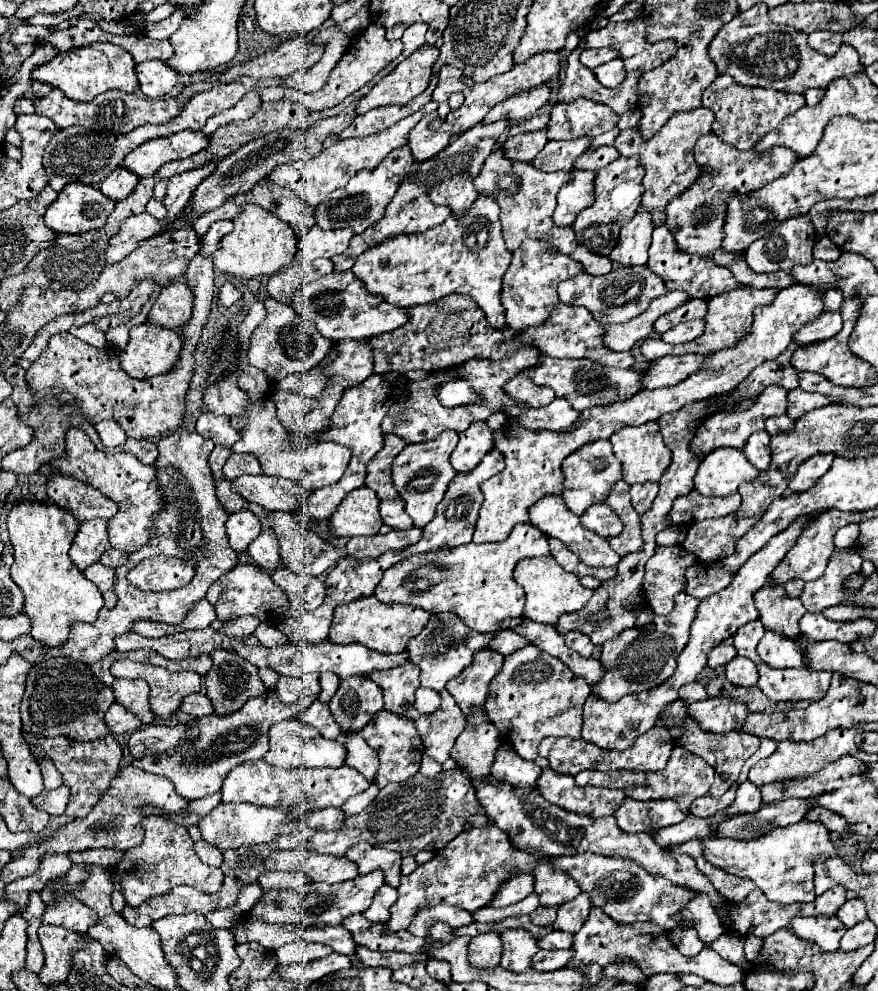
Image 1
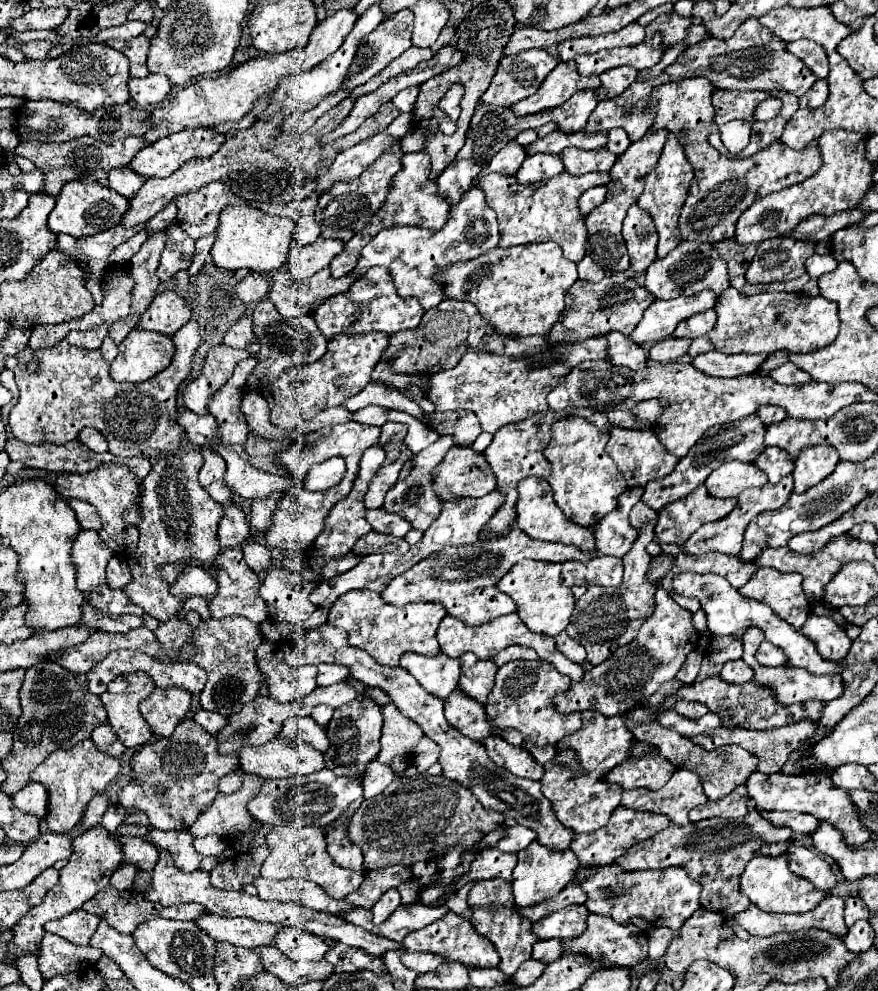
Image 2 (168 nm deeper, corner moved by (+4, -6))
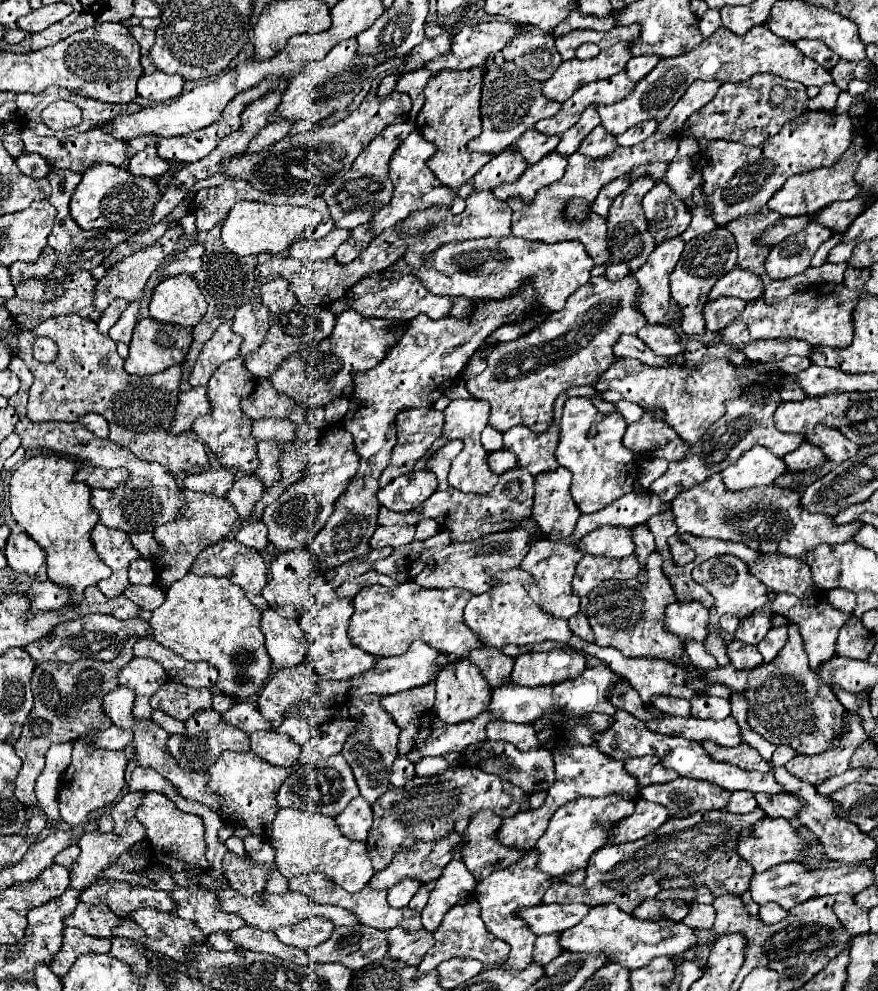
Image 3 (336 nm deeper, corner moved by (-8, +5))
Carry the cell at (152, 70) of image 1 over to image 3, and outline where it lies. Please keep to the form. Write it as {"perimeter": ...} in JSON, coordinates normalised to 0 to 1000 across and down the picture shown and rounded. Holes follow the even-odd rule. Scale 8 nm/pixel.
{"perimeter":[[[178,72],[173,76],[162,76],[157,80],[157,96],[173,104],[185,104],[191,100],[198,100],[207,94],[210,80],[205,76],[191,76],[185,72]]]}

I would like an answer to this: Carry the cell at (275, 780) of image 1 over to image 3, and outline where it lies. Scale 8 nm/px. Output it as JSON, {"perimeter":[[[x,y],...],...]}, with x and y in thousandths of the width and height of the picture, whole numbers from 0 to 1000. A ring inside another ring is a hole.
{"perimeter":[[[378,762],[378,766],[364,766],[360,772],[337,776],[317,798],[319,814],[337,814],[355,820],[367,820],[374,824],[383,824],[392,814],[408,802],[408,794],[401,782],[399,772],[390,762]]]}

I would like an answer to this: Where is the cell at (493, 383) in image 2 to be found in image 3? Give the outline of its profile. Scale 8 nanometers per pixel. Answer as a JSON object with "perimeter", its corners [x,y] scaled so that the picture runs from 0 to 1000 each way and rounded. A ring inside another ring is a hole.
{"perimeter":[[[715,277],[715,282],[706,282],[706,286],[692,286],[692,282],[688,280],[672,280],[672,284],[665,290],[661,290],[647,300],[642,312],[624,318],[624,322],[617,328],[613,328],[608,334],[604,334],[601,338],[588,344],[569,346],[569,350],[565,350],[565,354],[560,354],[560,358],[556,360],[554,372],[547,378],[533,382],[531,386],[533,395],[542,403],[551,403],[558,407],[560,411],[558,431],[563,431],[569,437],[588,429],[599,429],[608,437],[624,435],[631,423],[629,409],[633,407],[633,403],[651,391],[661,391],[661,388],[677,391],[683,378],[699,366],[697,350],[704,346],[706,338],[724,336],[736,326],[733,318],[729,318],[720,310],[722,304],[724,304],[724,284],[720,282],[720,277]]]}

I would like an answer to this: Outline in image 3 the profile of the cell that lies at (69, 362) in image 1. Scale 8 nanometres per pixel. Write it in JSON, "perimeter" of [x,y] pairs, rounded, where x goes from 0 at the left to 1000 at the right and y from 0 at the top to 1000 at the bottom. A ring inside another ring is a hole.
{"perimeter":[[[77,316],[77,318],[62,320],[62,322],[52,322],[39,334],[23,332],[21,334],[21,344],[23,344],[21,358],[30,366],[34,376],[39,378],[39,386],[32,393],[32,399],[34,399],[32,401],[32,413],[30,413],[32,423],[36,423],[41,427],[48,427],[48,425],[89,425],[89,421],[93,421],[98,417],[112,417],[125,429],[123,443],[128,447],[148,453],[162,465],[182,467],[203,485],[207,485],[214,479],[232,477],[239,473],[235,453],[226,443],[221,443],[216,439],[196,439],[191,435],[196,419],[198,419],[198,413],[200,413],[200,403],[203,403],[203,388],[205,388],[205,378],[207,378],[207,370],[205,368],[194,370],[187,376],[169,378],[169,380],[146,378],[141,374],[141,362],[132,356],[132,346],[123,338],[116,338],[109,332],[109,326],[105,322],[91,320],[87,316]],[[41,338],[50,338],[50,340],[57,340],[59,344],[64,344],[66,358],[64,358],[64,362],[59,366],[46,366],[46,364],[39,362],[36,344],[39,344]]]}

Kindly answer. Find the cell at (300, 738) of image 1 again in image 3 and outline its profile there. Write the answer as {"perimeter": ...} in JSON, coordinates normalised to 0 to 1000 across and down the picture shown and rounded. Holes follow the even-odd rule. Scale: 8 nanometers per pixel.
{"perimeter":[[[292,738],[285,742],[287,760],[296,766],[305,768],[314,774],[335,774],[342,764],[342,754],[333,750],[323,742],[314,742],[312,738]]]}

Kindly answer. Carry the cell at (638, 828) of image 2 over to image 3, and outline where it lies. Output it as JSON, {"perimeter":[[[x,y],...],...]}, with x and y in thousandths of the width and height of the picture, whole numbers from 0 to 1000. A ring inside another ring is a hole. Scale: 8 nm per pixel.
{"perimeter":[[[727,806],[722,820],[715,826],[708,826],[706,830],[702,830],[702,835],[697,837],[695,851],[705,853],[715,851],[715,849],[724,849],[747,839],[752,832],[759,830],[759,826],[761,826],[761,818],[756,818],[756,814],[743,808]]]}

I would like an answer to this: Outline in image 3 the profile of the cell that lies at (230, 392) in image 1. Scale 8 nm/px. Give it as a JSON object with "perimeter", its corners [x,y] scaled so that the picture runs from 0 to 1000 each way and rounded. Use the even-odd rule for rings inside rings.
{"perimeter":[[[255,324],[246,336],[235,344],[232,352],[226,358],[223,368],[219,370],[216,376],[216,388],[226,391],[226,388],[235,388],[237,382],[241,380],[241,376],[246,374],[246,370],[251,370],[251,366],[267,362],[273,354],[273,338],[269,338],[264,334],[264,324]]]}

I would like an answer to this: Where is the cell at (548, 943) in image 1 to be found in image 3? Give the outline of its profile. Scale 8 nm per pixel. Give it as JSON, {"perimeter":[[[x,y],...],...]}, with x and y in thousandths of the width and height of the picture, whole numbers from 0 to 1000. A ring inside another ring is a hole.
{"perimeter":[[[615,943],[608,952],[608,972],[624,974],[633,964],[640,962],[640,956],[636,952],[636,943]]]}

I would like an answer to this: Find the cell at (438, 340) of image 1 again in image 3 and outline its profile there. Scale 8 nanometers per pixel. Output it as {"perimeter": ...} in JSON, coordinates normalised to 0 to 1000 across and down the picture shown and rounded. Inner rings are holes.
{"perimeter":[[[708,338],[706,344],[699,350],[699,358],[702,360],[720,360],[720,362],[727,362],[729,366],[736,366],[740,370],[759,370],[759,368],[765,366],[761,360],[745,358],[724,338]]]}

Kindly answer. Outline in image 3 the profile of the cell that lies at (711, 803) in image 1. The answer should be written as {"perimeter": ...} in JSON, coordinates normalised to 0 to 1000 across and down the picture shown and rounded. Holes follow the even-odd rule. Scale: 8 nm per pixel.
{"perimeter":[[[838,798],[834,800],[834,806],[827,814],[827,818],[831,820],[854,820],[861,816],[861,806],[854,798]]]}

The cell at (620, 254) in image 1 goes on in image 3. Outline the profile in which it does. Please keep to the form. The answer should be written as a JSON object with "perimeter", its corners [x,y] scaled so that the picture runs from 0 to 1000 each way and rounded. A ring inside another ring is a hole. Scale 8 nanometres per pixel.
{"perimeter":[[[756,183],[745,185],[743,193],[733,199],[731,209],[747,245],[772,239],[786,227],[786,213],[781,205],[768,197],[768,193]]]}

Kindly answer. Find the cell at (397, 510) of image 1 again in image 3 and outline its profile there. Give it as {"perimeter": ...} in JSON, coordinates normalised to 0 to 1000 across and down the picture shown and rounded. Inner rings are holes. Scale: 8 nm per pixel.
{"perimeter":[[[513,445],[508,451],[499,453],[494,459],[487,461],[487,469],[492,471],[492,475],[497,475],[497,479],[503,479],[503,483],[499,483],[499,491],[497,491],[494,499],[487,506],[483,506],[469,518],[449,518],[449,516],[442,516],[442,514],[433,512],[431,530],[460,530],[460,528],[465,528],[467,522],[472,522],[472,526],[490,522],[490,524],[499,526],[501,532],[506,532],[506,534],[513,536],[513,546],[515,548],[526,548],[526,546],[544,546],[547,542],[565,536],[565,532],[569,532],[569,536],[583,534],[583,532],[588,532],[585,524],[604,522],[604,518],[606,518],[606,506],[608,506],[608,481],[601,479],[601,475],[597,475],[597,473],[583,473],[583,475],[574,477],[569,481],[569,487],[560,495],[560,499],[538,499],[538,497],[531,499],[531,497],[519,495],[510,487],[513,469],[515,469],[517,461],[526,455],[526,451],[528,449],[522,447],[522,445]],[[583,485],[592,487],[592,499],[585,502],[585,504],[576,502],[576,497],[574,497],[576,489],[583,487]]]}

